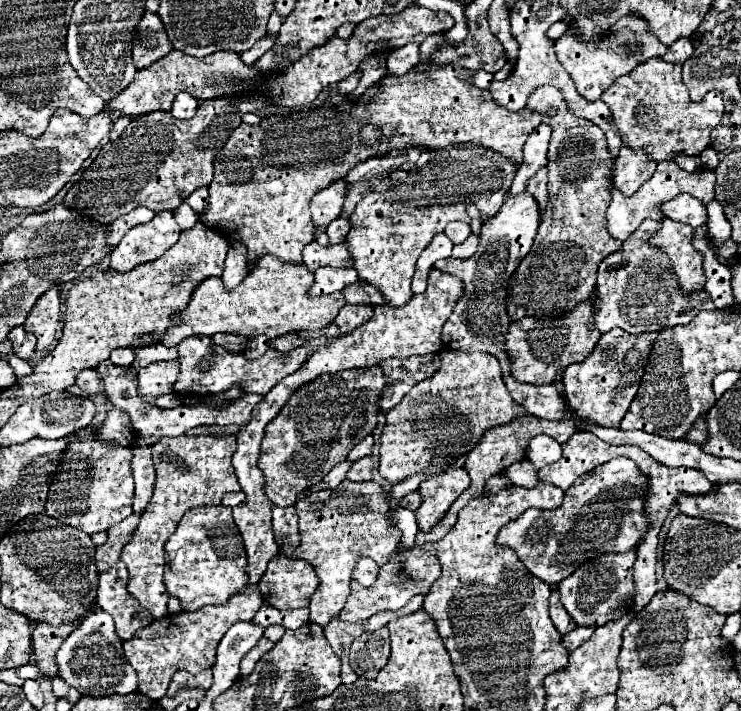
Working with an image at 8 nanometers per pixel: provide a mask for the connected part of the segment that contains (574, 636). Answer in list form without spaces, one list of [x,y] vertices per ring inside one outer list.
[[[578,627],[570,635],[564,635],[562,643],[564,643],[564,647],[568,651],[574,651],[574,649],[578,649],[582,643],[586,643],[592,637],[592,631],[596,631],[596,627]]]

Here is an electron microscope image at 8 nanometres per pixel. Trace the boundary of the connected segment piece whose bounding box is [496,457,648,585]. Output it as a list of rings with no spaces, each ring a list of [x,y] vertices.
[[[618,457],[612,463],[606,463],[594,469],[590,475],[580,477],[566,491],[564,503],[558,509],[552,509],[552,511],[528,509],[518,519],[510,521],[506,527],[498,531],[496,543],[516,551],[518,559],[524,563],[524,567],[532,575],[536,575],[548,585],[558,585],[562,579],[572,575],[584,561],[610,551],[624,553],[638,545],[638,539],[646,533],[646,527],[648,527],[648,519],[644,513],[644,497],[646,497],[644,493],[646,493],[646,477],[642,477],[636,463],[626,457]]]

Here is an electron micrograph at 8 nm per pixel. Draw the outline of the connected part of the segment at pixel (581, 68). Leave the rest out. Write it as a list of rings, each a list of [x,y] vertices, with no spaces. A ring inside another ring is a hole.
[[[634,15],[622,17],[620,23],[616,23],[614,29],[610,29],[610,35],[606,35],[606,39],[602,39],[598,43],[582,43],[582,41],[578,41],[576,35],[574,35],[574,27],[570,27],[554,43],[554,47],[556,47],[558,61],[568,71],[568,75],[574,79],[578,93],[590,103],[598,101],[602,97],[602,93],[618,77],[630,73],[634,67],[648,61],[650,57],[662,57],[668,51],[666,47],[662,47],[662,43],[658,43],[658,39],[648,35],[646,23],[642,23],[642,19],[638,19]]]

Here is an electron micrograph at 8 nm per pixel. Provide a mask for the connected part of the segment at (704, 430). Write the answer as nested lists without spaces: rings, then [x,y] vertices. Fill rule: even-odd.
[[[702,415],[692,425],[692,429],[684,435],[684,441],[690,441],[690,443],[696,443],[696,445],[704,445],[706,439],[708,439],[708,425],[706,425],[706,415]]]

